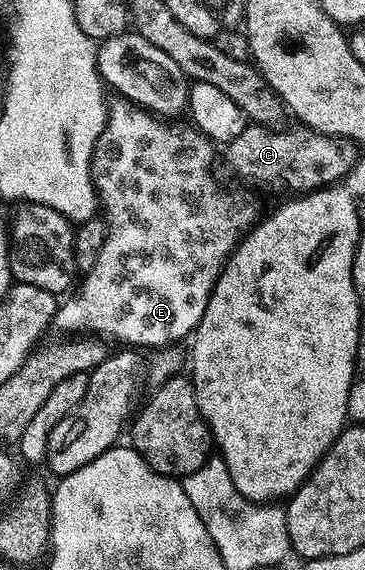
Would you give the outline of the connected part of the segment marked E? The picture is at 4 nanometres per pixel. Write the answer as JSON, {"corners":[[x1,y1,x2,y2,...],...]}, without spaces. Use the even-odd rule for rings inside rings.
{"corners":[[117,97,108,108,108,119,104,121,104,130,100,133,100,139,96,141,96,148,92,152,92,185,96,187,96,196,99,209,102,211,104,223,108,225,106,240,102,244,102,252,98,252,98,260,94,268,90,268,84,275,84,283,80,286,80,294,73,298,65,297,59,303,54,319,55,329,68,330,64,332,89,332,94,336,109,334,112,338,118,338,132,348,140,346,152,346,151,348,168,348,179,338,187,339,196,329,196,325,202,320,202,312,206,312,206,304,212,295,214,284,218,276,228,263,231,256,240,245,246,232,251,231,258,215,248,207,248,198,244,194,227,194,216,183,212,175,212,161,216,154,214,144,205,134,191,124,176,122,180,120,165,120,157,116,151,110,144,109,140,105,129,101,127,98]]}

